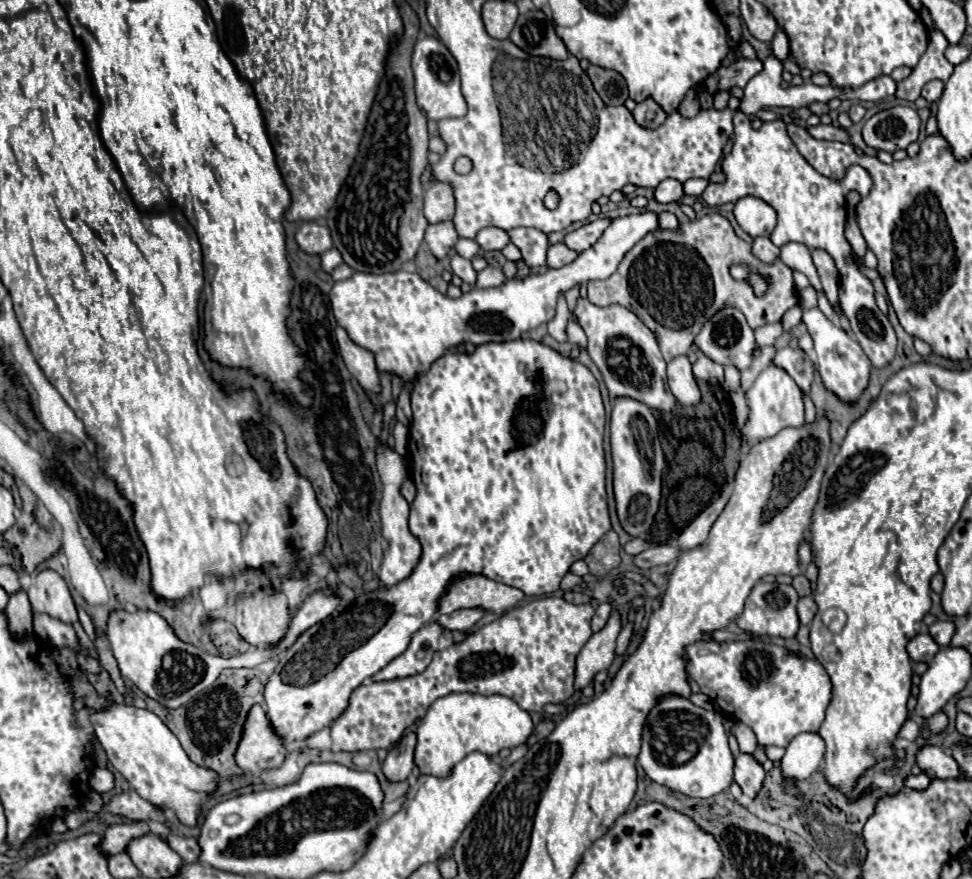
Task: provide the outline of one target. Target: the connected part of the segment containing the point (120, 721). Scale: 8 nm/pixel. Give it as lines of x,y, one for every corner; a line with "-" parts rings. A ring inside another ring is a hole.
112,701
106,709
92,711
90,721
108,761
124,775
140,797
156,807
172,809
184,825
196,825
200,803
216,789
214,771
192,763
172,731
148,709

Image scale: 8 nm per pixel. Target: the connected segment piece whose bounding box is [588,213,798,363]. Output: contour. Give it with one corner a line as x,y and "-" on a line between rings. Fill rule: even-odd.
712,213
712,215
704,215
690,223
682,223
676,231
656,229
656,231
648,233
640,243
636,243
624,255
622,263
608,279
588,283
588,301
598,307
608,307
608,305
618,303
618,305
624,305
630,311
634,311
644,321
644,325
656,335
658,345
664,355
664,361
668,363
674,357
688,355
688,351
694,343
694,337
696,337
696,333
700,333
704,321
710,321
720,309
726,309
728,305
740,309
744,313
748,325
752,329
758,329
762,325
778,323
788,309
798,305
798,293
796,293
792,269
788,265
784,265
780,259
776,259
774,263
764,263
764,261
752,257
752,247
746,241
742,241
740,237
736,237
728,219
718,213
-
732,263
748,263
756,271
770,275
770,279
772,279
770,291
764,297
756,297
746,283
732,279
732,275
728,271

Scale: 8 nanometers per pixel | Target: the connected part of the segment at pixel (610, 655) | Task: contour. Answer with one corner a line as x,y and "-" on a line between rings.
612,611
612,617
606,623
606,627
600,633
594,633
576,657
576,677
574,677
576,689
584,689
586,685
590,685
592,677
598,671
610,667
614,659
618,633
620,633
620,617
616,611

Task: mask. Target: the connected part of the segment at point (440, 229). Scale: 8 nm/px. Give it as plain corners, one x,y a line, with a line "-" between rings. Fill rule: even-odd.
440,221
436,225
428,225
426,229
426,243
438,259
446,257
448,251
456,245
456,241
458,241
458,233
452,221

